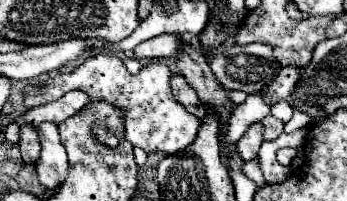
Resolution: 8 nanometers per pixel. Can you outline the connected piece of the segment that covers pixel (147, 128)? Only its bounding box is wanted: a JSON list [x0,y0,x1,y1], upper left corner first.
[23,52,201,154]

